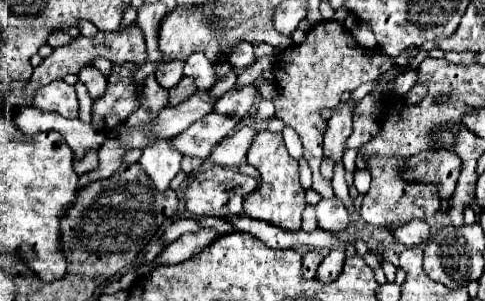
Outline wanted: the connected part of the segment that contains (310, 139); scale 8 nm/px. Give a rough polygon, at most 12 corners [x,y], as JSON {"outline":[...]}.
{"outline":[[314,25],[276,57],[276,117],[320,177],[323,109],[376,81],[392,57],[360,47],[344,25]]}

